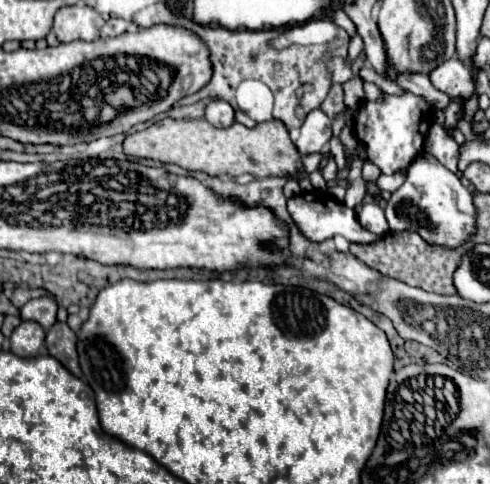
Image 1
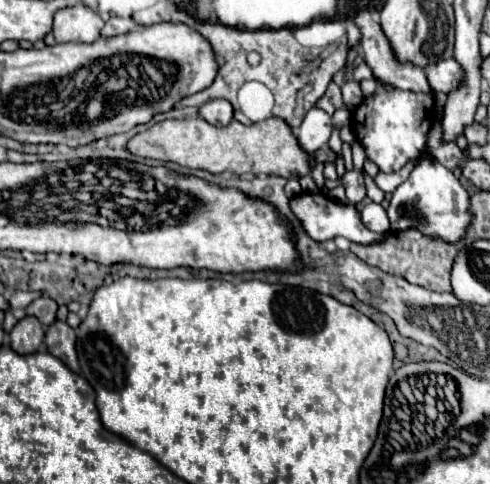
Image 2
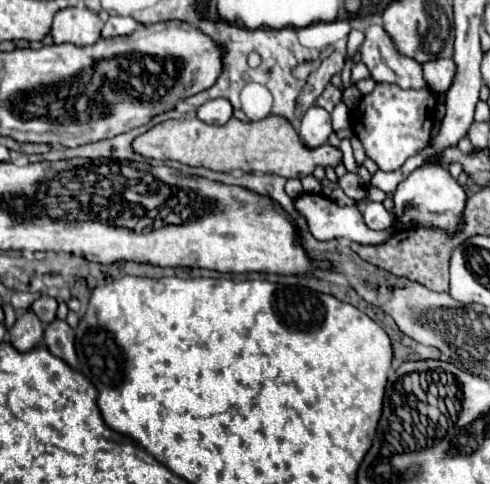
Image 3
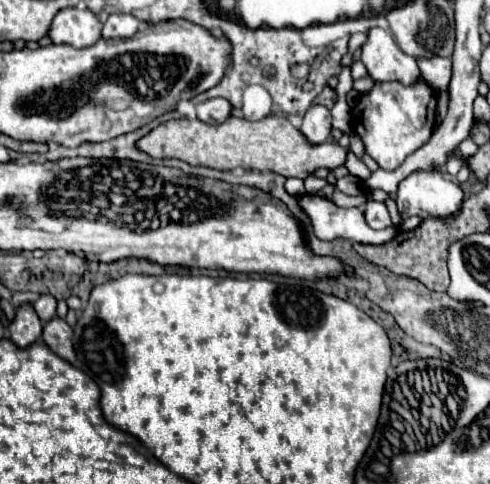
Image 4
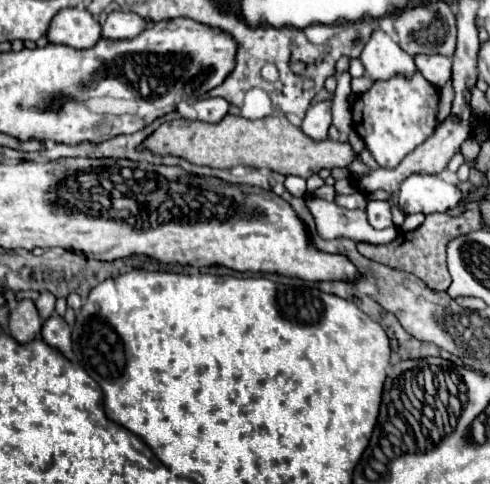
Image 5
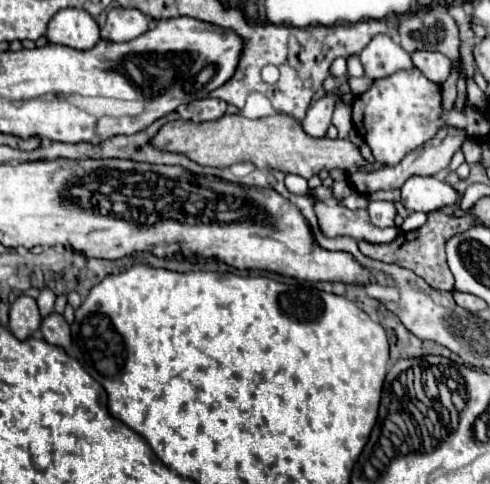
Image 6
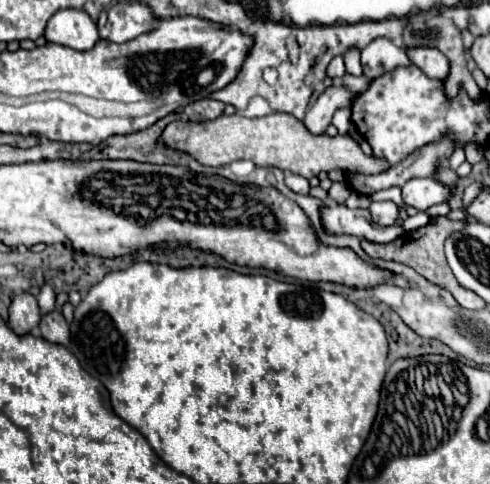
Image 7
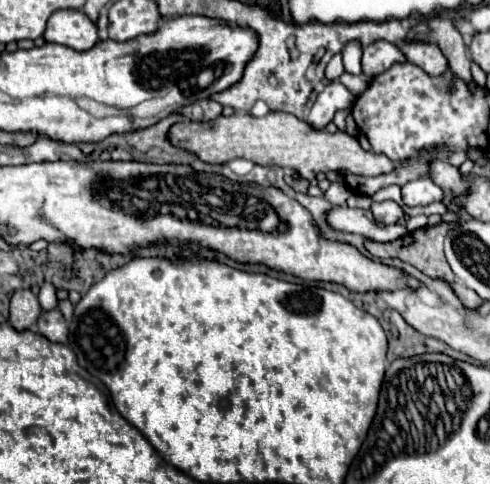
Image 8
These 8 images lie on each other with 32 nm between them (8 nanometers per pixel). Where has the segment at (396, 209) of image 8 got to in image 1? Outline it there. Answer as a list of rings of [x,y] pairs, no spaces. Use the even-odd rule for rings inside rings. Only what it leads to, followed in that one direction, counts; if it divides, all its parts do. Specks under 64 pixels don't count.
[[[364,202],[358,208],[356,218],[358,218],[360,226],[372,234],[382,236],[384,232],[388,232],[388,222],[384,220],[384,210],[376,202]]]

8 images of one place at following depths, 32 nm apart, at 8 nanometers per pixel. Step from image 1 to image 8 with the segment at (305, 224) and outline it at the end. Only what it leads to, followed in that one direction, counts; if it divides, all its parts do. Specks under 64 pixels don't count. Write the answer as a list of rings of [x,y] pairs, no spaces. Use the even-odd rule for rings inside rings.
[[[332,206],[332,210],[326,214],[326,220],[328,226],[338,232],[360,234],[374,242],[392,242],[408,232],[402,224],[390,224],[390,226],[376,224],[370,210],[348,208],[348,206]]]

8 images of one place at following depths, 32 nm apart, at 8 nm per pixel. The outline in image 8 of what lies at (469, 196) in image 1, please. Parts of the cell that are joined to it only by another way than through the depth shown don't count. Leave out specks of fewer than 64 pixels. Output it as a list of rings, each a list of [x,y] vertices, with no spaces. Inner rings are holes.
[[[416,178],[402,186],[402,200],[408,206],[428,206],[444,200],[444,190],[432,178]]]

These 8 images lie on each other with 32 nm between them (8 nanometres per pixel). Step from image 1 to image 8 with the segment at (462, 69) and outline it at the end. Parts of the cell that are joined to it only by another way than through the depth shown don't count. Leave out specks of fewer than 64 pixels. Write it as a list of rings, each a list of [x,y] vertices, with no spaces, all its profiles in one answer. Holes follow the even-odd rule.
[[[400,44],[402,52],[406,54],[408,62],[420,66],[430,76],[442,76],[448,70],[446,56],[434,44]]]

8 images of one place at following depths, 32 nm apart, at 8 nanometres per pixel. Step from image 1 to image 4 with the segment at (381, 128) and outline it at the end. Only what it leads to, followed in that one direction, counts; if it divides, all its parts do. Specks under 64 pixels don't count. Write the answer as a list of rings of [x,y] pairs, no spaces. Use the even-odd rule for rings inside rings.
[[[424,80],[412,86],[376,82],[376,86],[358,100],[354,108],[356,116],[352,120],[352,128],[362,138],[366,152],[378,162],[380,168],[396,170],[406,160],[406,156],[430,140],[434,128],[434,112],[436,94]]]

